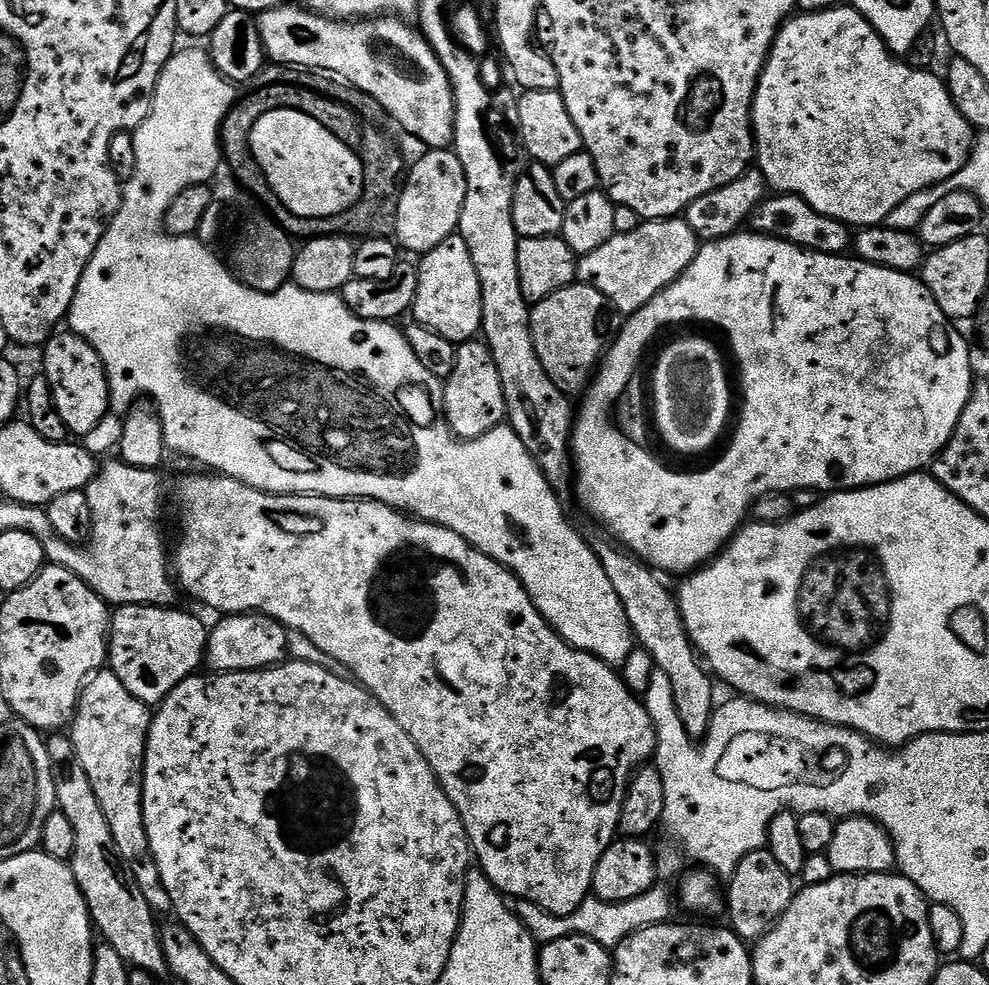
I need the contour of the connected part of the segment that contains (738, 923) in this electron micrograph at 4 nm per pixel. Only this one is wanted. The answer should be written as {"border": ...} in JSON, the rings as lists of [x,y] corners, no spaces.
{"border":[[[766,850],[751,852],[738,862],[736,873],[727,881],[726,889],[726,916],[729,916],[730,927],[741,940],[755,942],[764,935],[782,918],[782,914],[790,906],[794,895],[793,877],[788,875],[782,866]]]}

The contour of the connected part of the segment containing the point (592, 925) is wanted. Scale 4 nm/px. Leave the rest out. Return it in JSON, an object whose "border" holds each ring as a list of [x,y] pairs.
{"border":[[[653,886],[646,894],[642,894],[638,898],[623,900],[621,904],[606,904],[589,898],[582,902],[582,906],[578,906],[578,910],[574,910],[568,916],[551,916],[546,910],[542,910],[529,900],[519,901],[515,905],[514,911],[521,922],[528,927],[528,933],[541,945],[554,942],[563,936],[575,934],[589,936],[602,947],[614,950],[630,934],[642,930],[646,926],[665,923],[671,917],[668,915],[672,912],[672,900],[674,904],[673,893],[671,896],[666,889],[660,887]]]}

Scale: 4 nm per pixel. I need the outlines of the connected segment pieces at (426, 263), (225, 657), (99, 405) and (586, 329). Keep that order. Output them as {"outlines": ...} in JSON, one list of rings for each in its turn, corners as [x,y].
{"outlines":[[[[459,234],[446,238],[446,242],[438,242],[434,250],[423,253],[418,264],[418,294],[414,298],[410,309],[413,321],[454,342],[457,346],[465,344],[467,340],[475,340],[481,335],[482,329],[482,286],[478,282],[478,270],[474,270],[474,258],[470,258],[470,246]]],[[[228,614],[215,625],[211,625],[208,634],[208,650],[206,653],[207,667],[212,667],[213,673],[222,672],[259,672],[271,668],[283,661],[288,656],[288,634],[289,629],[272,620],[268,616],[259,614]]],[[[71,330],[57,331],[49,338],[47,344],[43,345],[44,369],[42,375],[48,381],[52,391],[52,404],[56,407],[56,413],[60,415],[60,421],[68,427],[73,437],[82,438],[102,422],[104,416],[110,412],[110,397],[108,394],[108,375],[104,369],[100,355],[88,342],[76,335]]],[[[577,282],[550,294],[545,300],[539,300],[531,305],[530,311],[534,350],[538,350],[538,362],[542,362],[542,370],[550,374],[554,386],[558,386],[558,390],[565,394],[583,393],[610,344],[610,305],[607,298],[594,290],[594,286]]]]}

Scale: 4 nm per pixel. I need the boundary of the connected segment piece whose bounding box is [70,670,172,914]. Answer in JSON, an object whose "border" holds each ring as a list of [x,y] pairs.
{"border":[[[101,670],[85,683],[80,693],[80,703],[76,706],[76,717],[70,725],[72,745],[78,754],[78,762],[82,762],[82,770],[86,770],[86,778],[90,778],[90,786],[98,797],[98,806],[102,806],[102,814],[106,814],[106,822],[110,822],[110,830],[114,834],[116,853],[124,861],[132,877],[142,890],[142,898],[157,914],[172,912],[170,894],[162,882],[162,874],[158,874],[158,866],[148,850],[148,835],[144,829],[144,747],[148,745],[148,727],[152,725],[149,705],[136,700],[122,686],[122,682],[110,670]]]}

